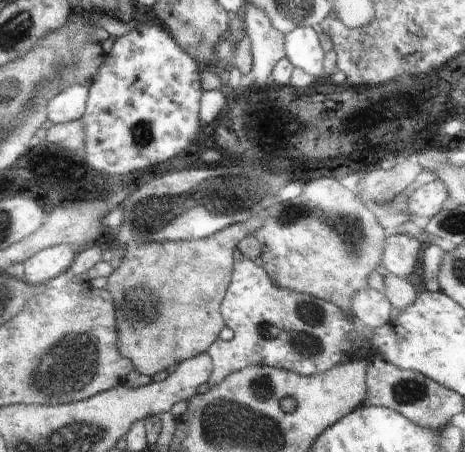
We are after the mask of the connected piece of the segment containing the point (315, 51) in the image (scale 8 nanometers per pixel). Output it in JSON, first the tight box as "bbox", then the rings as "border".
{"bbox":[284,27,323,78],"border":[[[298,27],[286,36],[284,48],[286,58],[294,68],[301,68],[303,72],[321,78],[323,72],[323,50],[319,44],[319,36],[313,28]]]}

